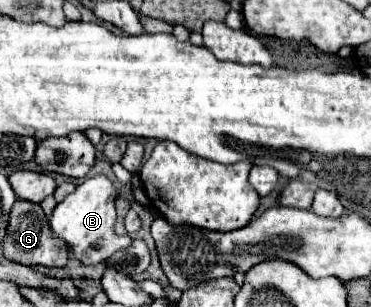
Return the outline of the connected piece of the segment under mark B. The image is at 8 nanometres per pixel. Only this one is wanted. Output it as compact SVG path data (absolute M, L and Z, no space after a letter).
M93 176L77 186L75 192L71 192L63 202L59 202L49 218L51 234L59 240L63 240L73 256L85 264L95 266L99 262L105 262L113 252L123 250L129 246L129 236L117 236L115 226L115 196L117 190L113 182L105 176Z

